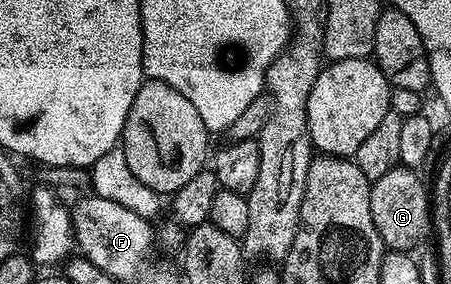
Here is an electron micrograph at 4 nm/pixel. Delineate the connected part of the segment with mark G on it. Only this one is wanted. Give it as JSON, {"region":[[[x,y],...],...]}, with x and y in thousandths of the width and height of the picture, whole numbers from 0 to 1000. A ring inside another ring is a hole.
{"region":[[[894,581],[865,595],[856,623],[838,623],[825,644],[820,750],[829,764],[829,806],[865,884],[916,880],[914,866],[953,813],[953,673],[929,630],[925,606]]]}

